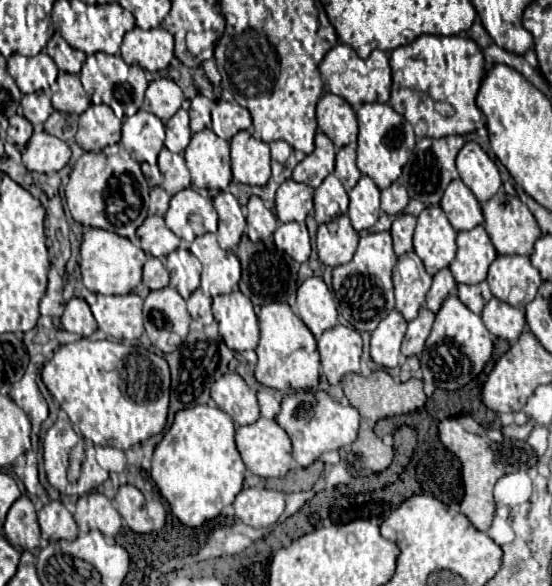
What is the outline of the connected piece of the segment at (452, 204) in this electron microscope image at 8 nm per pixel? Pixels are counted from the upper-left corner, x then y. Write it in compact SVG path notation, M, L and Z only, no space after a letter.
M453 180L449 184L441 198L441 208L457 232L471 230L483 224L481 204L461 180Z

